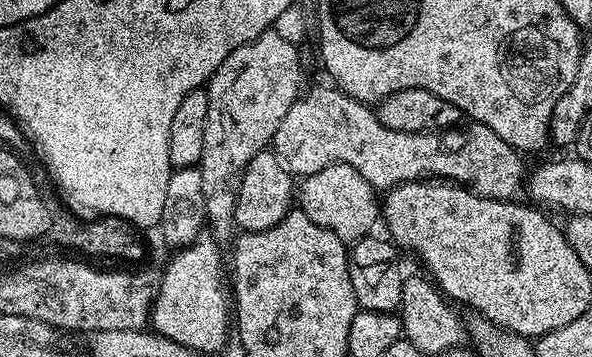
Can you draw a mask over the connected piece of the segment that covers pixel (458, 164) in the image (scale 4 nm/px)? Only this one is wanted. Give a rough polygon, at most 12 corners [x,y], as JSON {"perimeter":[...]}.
{"perimeter":[[311,89],[273,152],[302,179],[353,167],[377,191],[442,179],[510,201],[524,158],[468,124],[385,127],[342,89]]}

